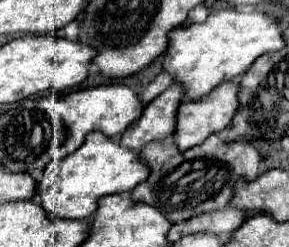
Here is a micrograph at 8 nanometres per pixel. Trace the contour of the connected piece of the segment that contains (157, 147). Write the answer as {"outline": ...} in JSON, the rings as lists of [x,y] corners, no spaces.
{"outline":[[[218,134],[208,136],[202,144],[188,148],[184,154],[172,140],[152,142],[140,150],[140,158],[152,168],[148,180],[132,190],[132,200],[146,202],[162,210],[172,224],[184,222],[196,214],[224,210],[232,196],[238,178],[258,178],[258,164],[262,154],[250,142],[224,142]]]}

